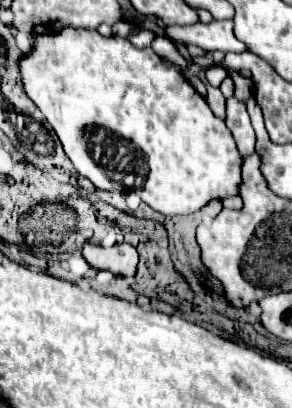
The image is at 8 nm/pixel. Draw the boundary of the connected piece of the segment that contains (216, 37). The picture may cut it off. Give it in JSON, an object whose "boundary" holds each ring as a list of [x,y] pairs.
{"boundary":[[[213,20],[209,24],[197,22],[193,26],[169,26],[167,34],[181,44],[195,44],[207,52],[247,52],[233,34],[231,20]]]}

